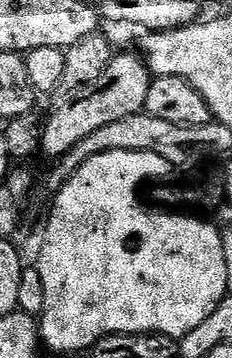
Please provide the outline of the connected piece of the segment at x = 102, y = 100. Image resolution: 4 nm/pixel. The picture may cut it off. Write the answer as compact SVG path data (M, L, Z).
M121 52L113 56L103 75L93 79L87 86L73 90L62 98L64 100L52 111L43 125L42 156L58 159L64 157L81 139L89 139L93 131L125 119L125 115L144 112L145 95L149 95L152 72L147 68L142 56Z

